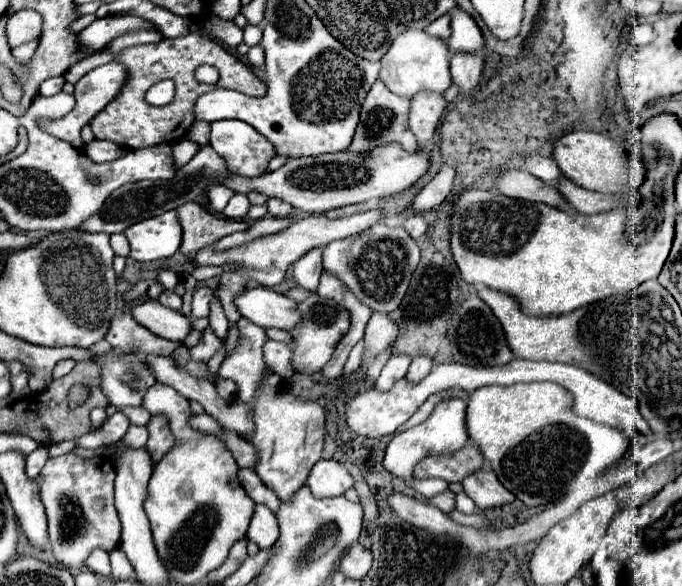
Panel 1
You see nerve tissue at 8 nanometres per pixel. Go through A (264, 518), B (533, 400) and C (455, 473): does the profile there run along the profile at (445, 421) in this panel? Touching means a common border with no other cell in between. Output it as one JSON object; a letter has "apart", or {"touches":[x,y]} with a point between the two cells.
{"A":"apart","B":{"touches":[465,422]},"C":{"touches":[437,454]}}

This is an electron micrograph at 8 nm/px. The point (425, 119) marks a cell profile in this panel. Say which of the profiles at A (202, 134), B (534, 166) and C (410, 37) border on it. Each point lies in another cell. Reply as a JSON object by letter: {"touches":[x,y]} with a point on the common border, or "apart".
{"A":"apart","B":"apart","C":{"touches":[429,90]}}

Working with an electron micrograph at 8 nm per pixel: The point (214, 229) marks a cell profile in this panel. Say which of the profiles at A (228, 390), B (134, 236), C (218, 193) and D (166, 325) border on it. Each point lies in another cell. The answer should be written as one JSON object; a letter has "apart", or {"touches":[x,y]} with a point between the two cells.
{"A":"apart","B":{"touches":[181,228]},"C":{"touches":[212,212]},"D":"apart"}

